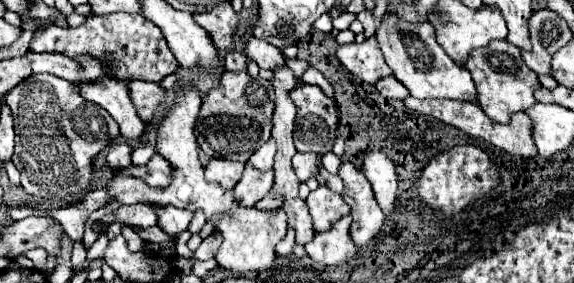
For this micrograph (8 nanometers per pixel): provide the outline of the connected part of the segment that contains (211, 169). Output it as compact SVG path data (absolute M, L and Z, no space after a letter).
M213 158L213 160L209 160L209 164L205 166L205 180L217 182L217 184L221 184L223 188L231 190L231 188L239 182L239 178L241 178L241 174L243 174L243 168L245 168L245 164L241 164L241 162L231 162L231 160Z

